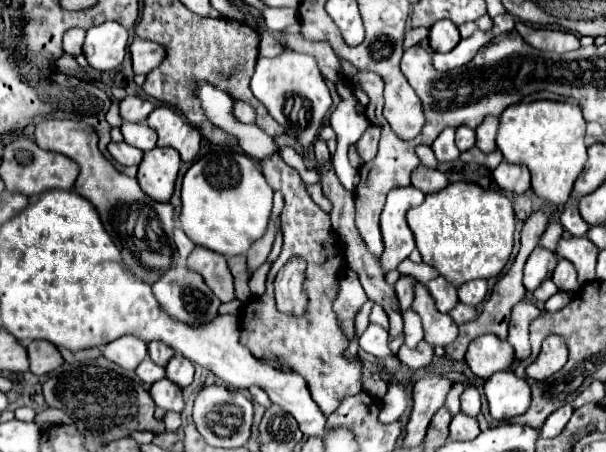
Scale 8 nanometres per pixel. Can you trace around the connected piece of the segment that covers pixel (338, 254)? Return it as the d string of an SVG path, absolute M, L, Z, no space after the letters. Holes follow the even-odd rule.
M274 154L272 158L260 160L262 174L272 186L272 190L278 190L284 194L284 210L282 210L282 234L284 234L284 246L278 260L272 264L268 280L266 280L266 294L250 300L242 308L242 336L240 342L256 356L266 358L268 354L284 356L284 366L298 372L310 386L314 402L320 406L324 416L330 416L340 402L352 394L358 394L362 390L362 370L358 360L346 360L344 350L348 348L348 340L344 338L336 314L332 310L332 302L338 294L338 274L344 266L342 250L336 246L336 234L330 226L328 214L314 204L314 200L308 196L304 182L300 174L288 166L280 154ZM302 256L308 262L306 268L306 280L304 290L308 296L308 310L302 316L294 314L280 314L276 310L274 300L274 278L278 270L292 258Z

